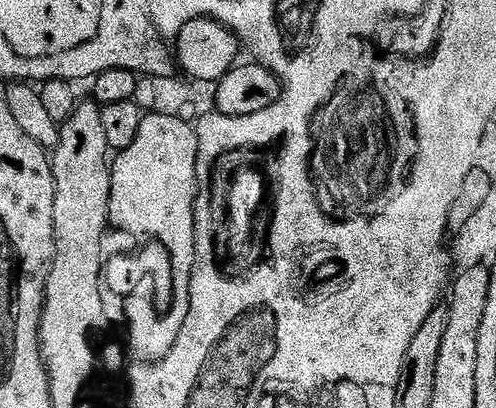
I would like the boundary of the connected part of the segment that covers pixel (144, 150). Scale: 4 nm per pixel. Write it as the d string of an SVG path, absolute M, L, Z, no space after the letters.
M156 110L150 111L139 122L139 134L131 146L120 149L116 153L111 164L113 185L109 195L109 218L112 227L122 228L133 236L149 236L150 241L167 246L167 257L171 271L175 278L173 287L173 301L171 306L164 309L161 314L151 314L144 311L143 314L133 316L133 312L126 312L128 320L127 339L129 348L134 352L136 359L141 362L156 362L162 360L175 346L179 334L183 330L183 324L187 322L189 307L191 306L191 280L195 270L195 258L197 257L197 155L199 154L199 138L196 127L188 124L180 115L168 116Z

